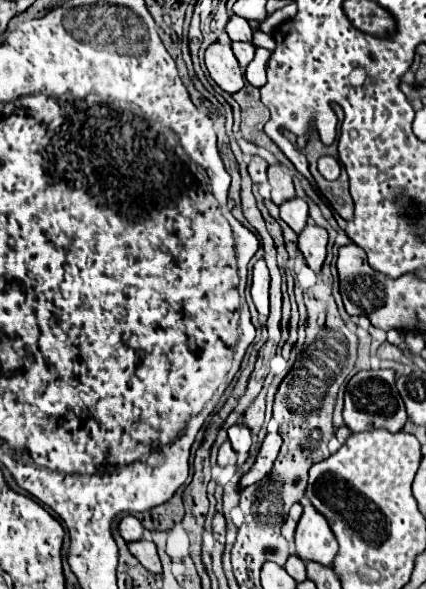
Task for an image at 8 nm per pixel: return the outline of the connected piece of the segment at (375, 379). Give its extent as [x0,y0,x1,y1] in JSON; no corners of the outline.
[343,369,407,433]

